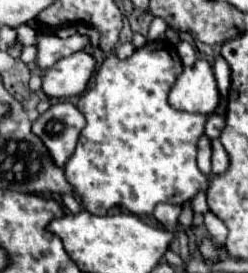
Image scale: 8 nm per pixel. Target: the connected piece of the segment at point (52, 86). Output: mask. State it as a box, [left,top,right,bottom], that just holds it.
[43,50,95,98]

